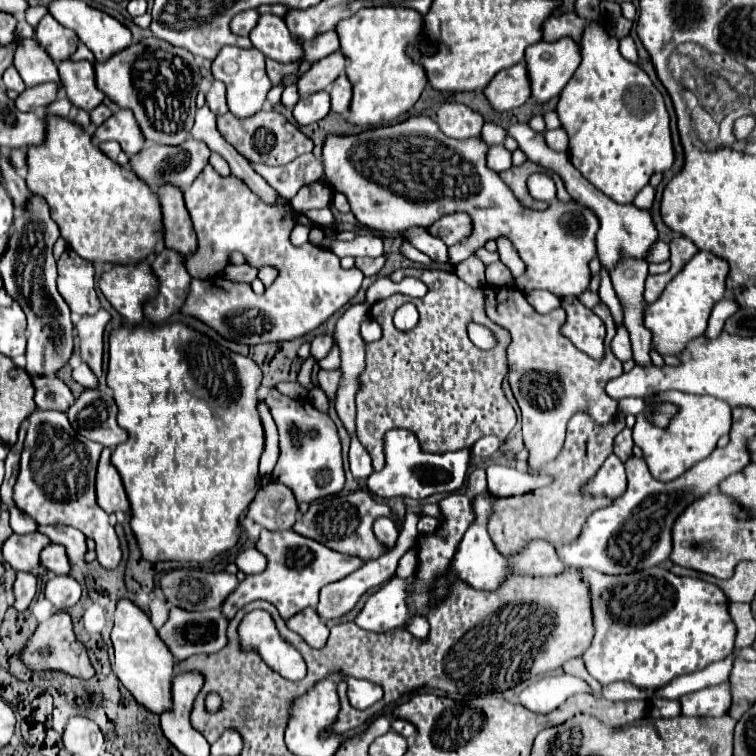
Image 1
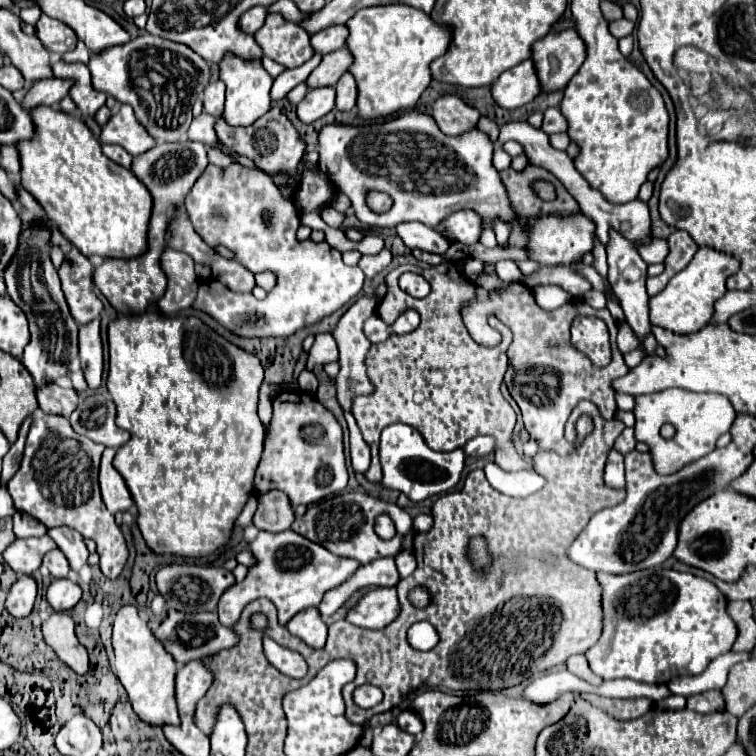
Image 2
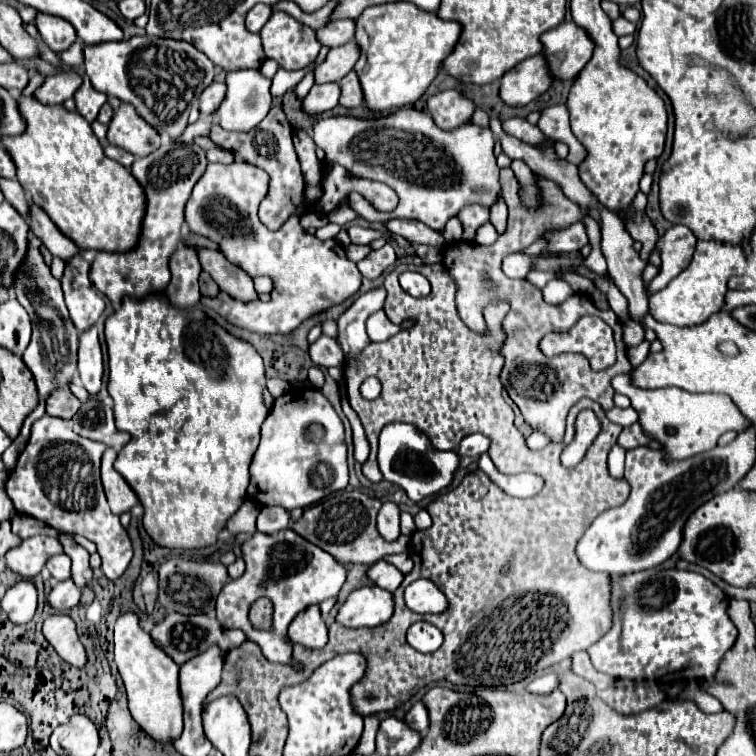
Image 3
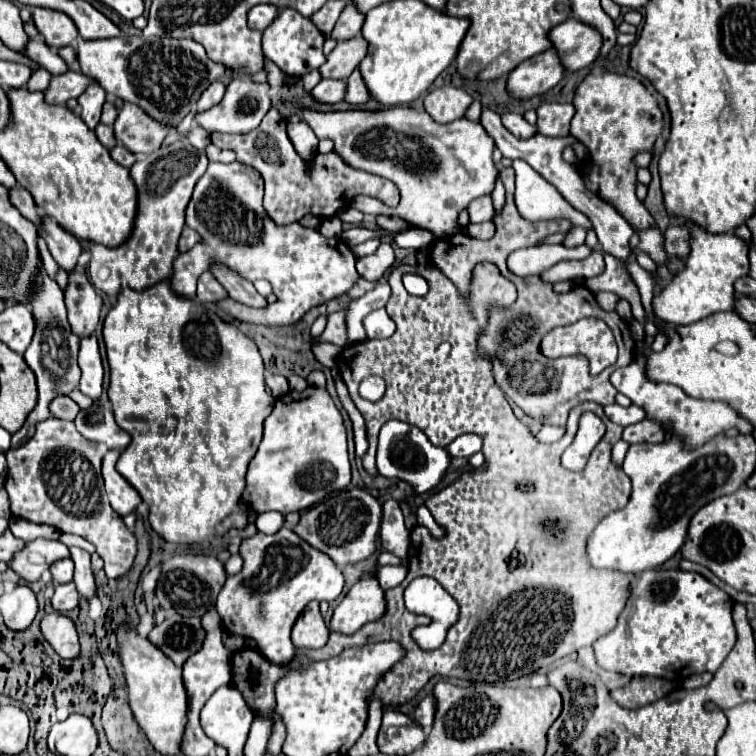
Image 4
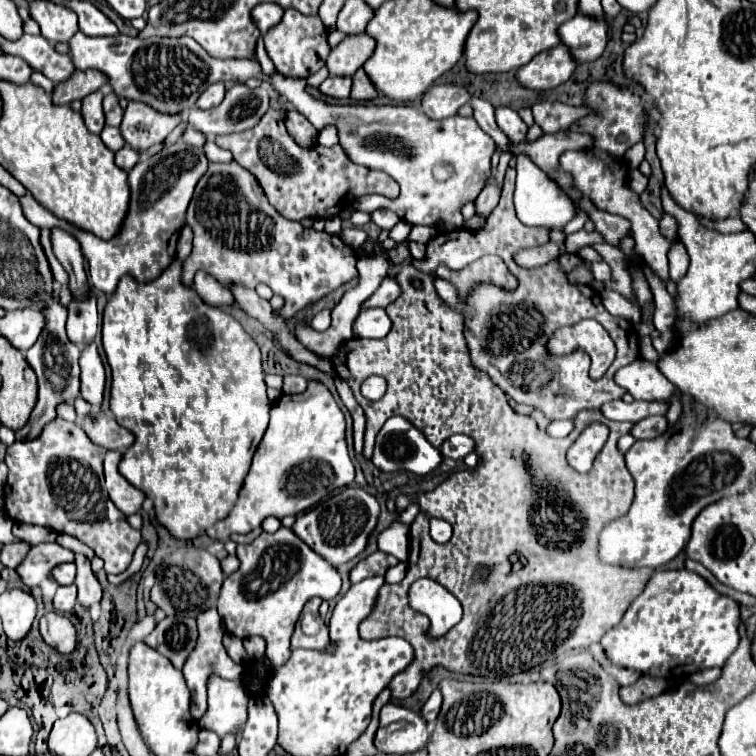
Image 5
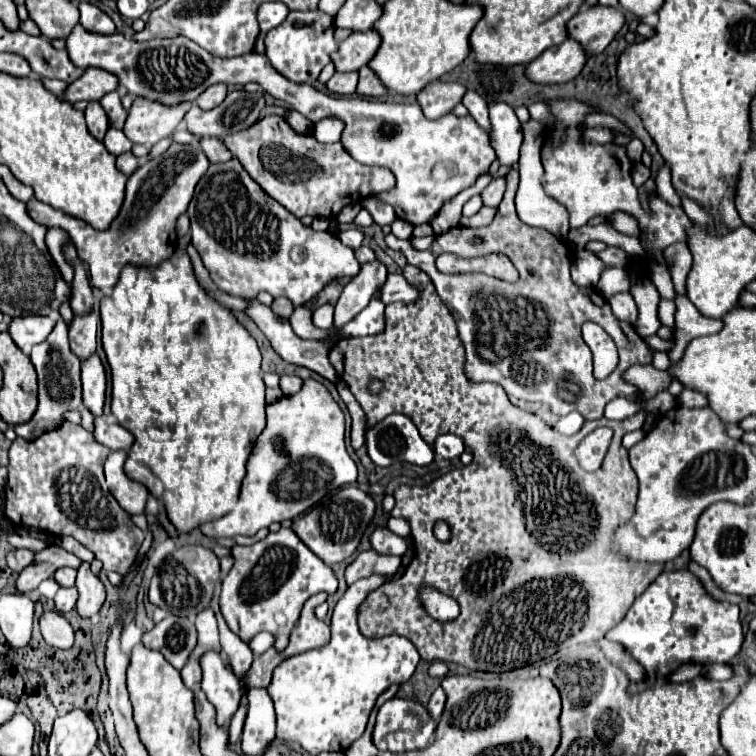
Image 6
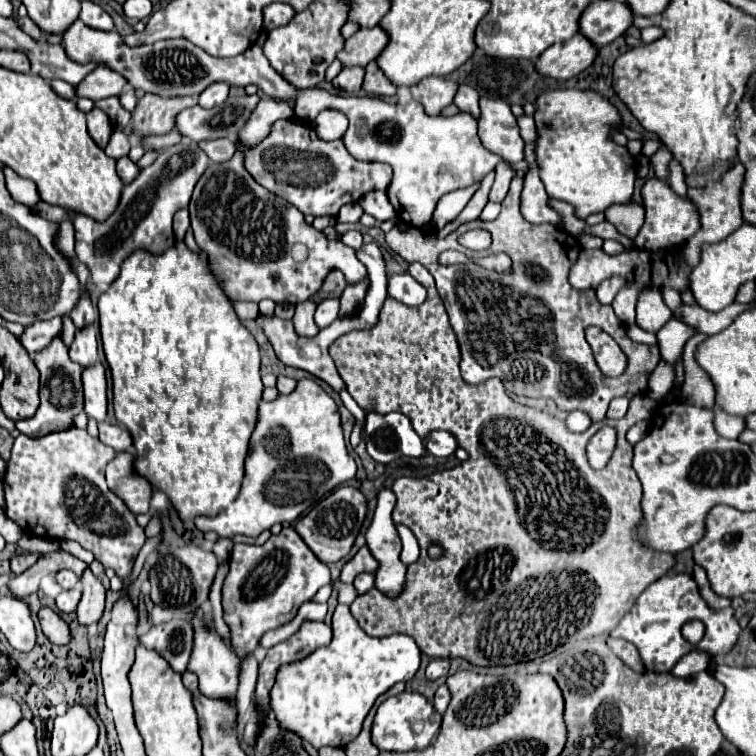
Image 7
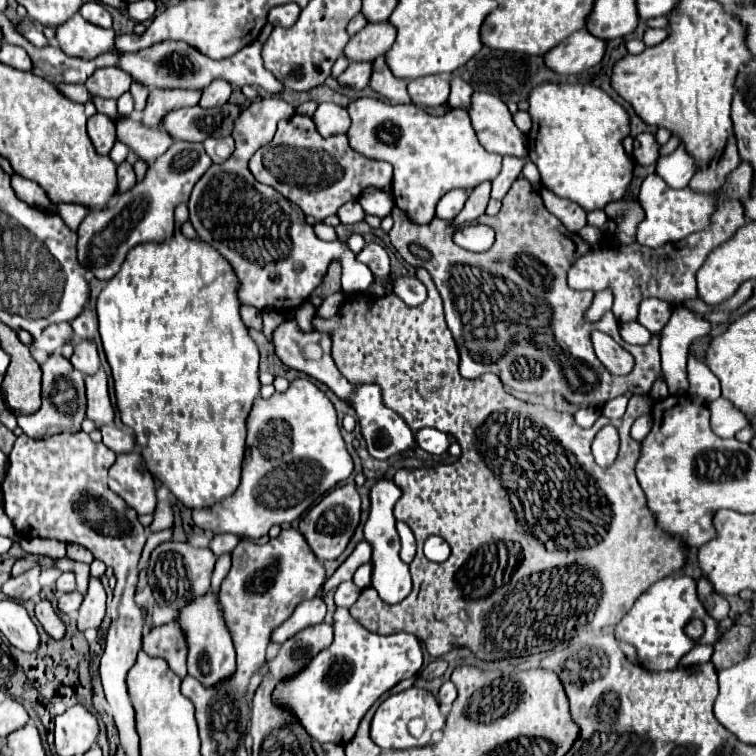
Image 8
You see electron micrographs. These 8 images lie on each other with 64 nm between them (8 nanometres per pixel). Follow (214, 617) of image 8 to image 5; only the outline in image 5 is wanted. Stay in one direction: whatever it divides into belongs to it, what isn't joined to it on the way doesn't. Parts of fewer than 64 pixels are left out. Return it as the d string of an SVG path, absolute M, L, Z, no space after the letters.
M210 674L206 686L208 686L208 712L200 720L200 726L214 730L218 736L224 736L228 732L240 734L246 722L246 706L248 706L248 694L242 682Z

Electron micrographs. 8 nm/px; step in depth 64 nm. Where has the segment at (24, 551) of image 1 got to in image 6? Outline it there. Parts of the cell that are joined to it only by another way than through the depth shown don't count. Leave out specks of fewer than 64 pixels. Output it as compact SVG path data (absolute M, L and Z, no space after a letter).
M52 544L40 552L34 554L34 562L30 566L24 568L24 572L20 572L18 580L16 580L16 590L20 594L26 594L30 590L36 590L38 584L50 576L54 576L54 572L62 566L70 566L70 568L80 568L82 560L76 558L74 554L66 552L64 548Z

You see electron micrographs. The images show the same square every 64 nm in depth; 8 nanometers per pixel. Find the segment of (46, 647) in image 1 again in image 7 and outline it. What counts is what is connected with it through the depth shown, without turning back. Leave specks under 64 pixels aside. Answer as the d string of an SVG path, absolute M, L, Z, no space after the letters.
M42 606L38 612L38 620L42 626L42 632L46 634L46 638L58 646L66 644L70 640L70 628L68 624L48 606Z

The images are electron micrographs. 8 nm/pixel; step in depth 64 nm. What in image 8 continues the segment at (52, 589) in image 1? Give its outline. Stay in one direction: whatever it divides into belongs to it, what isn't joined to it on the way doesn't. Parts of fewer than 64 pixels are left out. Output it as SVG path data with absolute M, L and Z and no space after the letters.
M76 590L76 592L68 592L68 594L64 594L64 596L58 600L60 612L70 614L70 616L74 616L74 614L78 612L80 604L82 604L82 596L78 594L78 590Z

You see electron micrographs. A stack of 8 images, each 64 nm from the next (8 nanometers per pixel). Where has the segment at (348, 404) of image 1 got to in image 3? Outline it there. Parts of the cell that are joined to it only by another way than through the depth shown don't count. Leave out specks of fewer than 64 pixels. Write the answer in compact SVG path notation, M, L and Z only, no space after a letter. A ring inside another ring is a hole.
M376 288L370 290L366 294L362 294L340 318L338 318L338 326L340 326L340 336L338 336L338 344L344 350L344 356L356 356L360 354L360 350L366 346L366 342L370 342L368 334L366 334L366 318L380 310L384 306L386 300L386 290L384 288ZM366 378L360 386L360 392L367 392L367 398L371 398L371 400L377 398L381 390L382 384L380 384L380 380L376 380L376 378Z

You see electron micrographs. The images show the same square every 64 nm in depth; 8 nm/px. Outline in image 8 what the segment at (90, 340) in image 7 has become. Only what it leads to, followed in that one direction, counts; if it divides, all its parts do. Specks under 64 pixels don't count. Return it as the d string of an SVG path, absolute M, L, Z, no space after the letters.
M80 340L80 346L74 346L74 354L72 354L70 362L84 376L96 374L100 370L100 358L98 358L98 352L96 352L96 344Z

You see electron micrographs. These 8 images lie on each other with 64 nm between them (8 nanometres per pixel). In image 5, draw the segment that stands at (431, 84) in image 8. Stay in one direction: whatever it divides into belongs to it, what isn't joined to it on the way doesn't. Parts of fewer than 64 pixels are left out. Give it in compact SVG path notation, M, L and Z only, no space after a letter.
M434 84L422 96L422 110L432 120L454 116L462 104L470 98L464 86L456 84Z

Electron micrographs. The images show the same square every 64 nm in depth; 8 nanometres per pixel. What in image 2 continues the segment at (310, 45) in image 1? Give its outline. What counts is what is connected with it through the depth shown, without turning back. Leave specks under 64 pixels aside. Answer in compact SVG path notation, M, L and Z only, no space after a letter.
M344 24L328 26L328 28L312 34L312 46L316 52L328 54L328 52L342 48L346 44L346 38L348 38L348 26L344 26Z

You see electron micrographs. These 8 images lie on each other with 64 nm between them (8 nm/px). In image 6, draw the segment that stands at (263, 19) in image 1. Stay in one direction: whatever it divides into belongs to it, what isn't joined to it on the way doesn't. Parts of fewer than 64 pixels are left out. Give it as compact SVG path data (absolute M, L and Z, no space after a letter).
M322 10L310 12L290 12L286 22L272 28L266 34L266 56L270 64L288 80L300 84L314 84L326 64L330 64L330 54L338 50L338 42L334 40L334 16Z

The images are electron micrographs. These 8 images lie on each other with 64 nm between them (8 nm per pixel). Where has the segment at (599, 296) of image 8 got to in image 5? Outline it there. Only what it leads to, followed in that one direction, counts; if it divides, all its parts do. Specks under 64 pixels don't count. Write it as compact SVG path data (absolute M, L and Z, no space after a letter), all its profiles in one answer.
M588 262L587 264L590 270L594 272L596 280L600 280L600 282L608 282L610 280L612 270L610 270L610 266L606 262Z

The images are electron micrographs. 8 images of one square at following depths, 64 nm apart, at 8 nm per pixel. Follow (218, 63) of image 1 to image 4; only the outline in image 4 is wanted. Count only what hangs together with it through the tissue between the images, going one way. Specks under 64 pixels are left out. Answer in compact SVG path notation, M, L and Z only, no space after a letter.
M236 76L236 78L232 78L232 82L228 84L222 102L220 102L218 106L206 110L206 112L196 112L194 120L196 120L204 130L208 130L210 134L212 134L212 132L244 134L244 132L248 132L248 130L254 130L254 128L262 122L264 114L270 110L268 88L270 88L270 86L268 86L266 82L264 82L264 84L256 84L256 82L252 82L252 80L242 80L242 78Z

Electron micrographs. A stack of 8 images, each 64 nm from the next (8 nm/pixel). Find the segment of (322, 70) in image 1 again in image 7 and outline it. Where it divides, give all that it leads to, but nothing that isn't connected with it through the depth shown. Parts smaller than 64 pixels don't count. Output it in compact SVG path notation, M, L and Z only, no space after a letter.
M382 26L360 28L346 40L344 50L338 54L338 60L344 62L344 66L366 66L368 62L376 60L386 46L388 34Z

